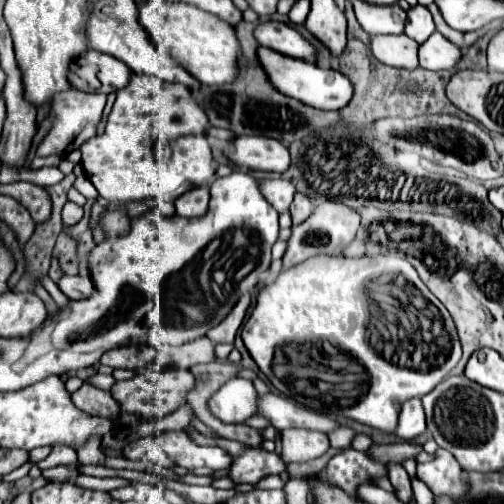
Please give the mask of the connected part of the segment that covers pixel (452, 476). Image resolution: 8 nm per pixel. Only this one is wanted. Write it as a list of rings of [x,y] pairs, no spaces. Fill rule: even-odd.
[[[444,449],[436,451],[434,461],[418,463],[418,479],[424,481],[436,497],[446,495],[454,501],[464,497],[470,487],[460,475],[464,475],[464,471],[460,469],[458,461]]]

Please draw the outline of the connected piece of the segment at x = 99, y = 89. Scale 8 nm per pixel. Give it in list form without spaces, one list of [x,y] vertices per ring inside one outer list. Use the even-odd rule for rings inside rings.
[[[84,51],[74,63],[72,63],[72,73],[70,73],[70,83],[74,89],[84,91],[84,93],[114,93],[122,89],[128,81],[130,75],[136,73],[122,61],[116,61],[114,57],[108,57],[100,51]],[[82,69],[96,69],[96,85],[88,83],[88,79],[82,79],[78,71]]]

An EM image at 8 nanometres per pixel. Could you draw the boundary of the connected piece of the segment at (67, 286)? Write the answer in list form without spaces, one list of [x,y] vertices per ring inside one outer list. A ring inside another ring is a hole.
[[[64,275],[56,285],[68,299],[84,299],[92,295],[92,281],[86,275]]]

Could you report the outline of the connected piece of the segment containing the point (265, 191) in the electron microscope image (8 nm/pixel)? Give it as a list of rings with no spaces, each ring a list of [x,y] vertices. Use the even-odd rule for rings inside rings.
[[[262,179],[258,187],[260,187],[264,199],[266,199],[278,213],[282,213],[282,211],[286,211],[286,209],[290,207],[292,197],[294,197],[294,193],[296,193],[294,185],[292,185],[290,181],[286,181],[286,179]]]

